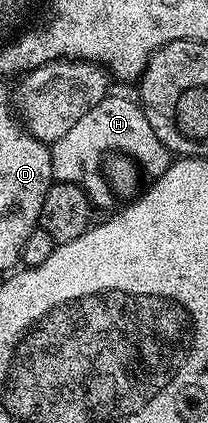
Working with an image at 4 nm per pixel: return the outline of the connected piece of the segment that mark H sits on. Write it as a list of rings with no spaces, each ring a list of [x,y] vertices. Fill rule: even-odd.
[[[107,95],[63,139],[52,142],[51,167],[53,168],[54,181],[75,183],[89,196],[94,206],[101,207],[109,200],[114,200],[115,194],[109,188],[103,172],[103,162],[116,151],[118,154],[132,157],[137,162],[140,172],[156,179],[167,171],[171,163],[169,148],[151,131],[151,123],[147,123],[147,115],[141,110],[140,104],[129,97],[113,97]],[[113,149],[113,150],[112,150]]]

